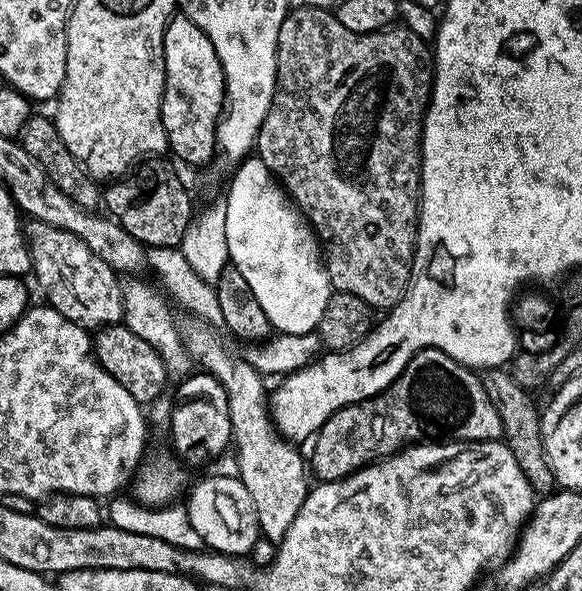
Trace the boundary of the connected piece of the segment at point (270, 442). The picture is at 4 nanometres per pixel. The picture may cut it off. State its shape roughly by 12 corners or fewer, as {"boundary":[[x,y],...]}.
{"boundary":[[207,321],[187,355],[225,386],[237,475],[260,533],[278,542],[309,491],[304,453],[280,436],[264,377]]}

